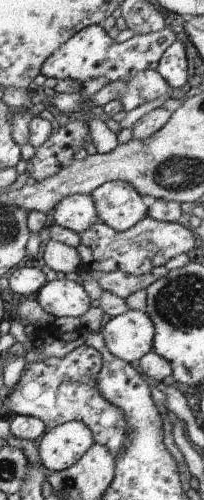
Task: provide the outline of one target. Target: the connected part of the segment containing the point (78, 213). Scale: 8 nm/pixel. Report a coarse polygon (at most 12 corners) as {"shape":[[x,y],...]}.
{"shape":[[92,196],[62,198],[55,225],[78,234],[99,220]]}

